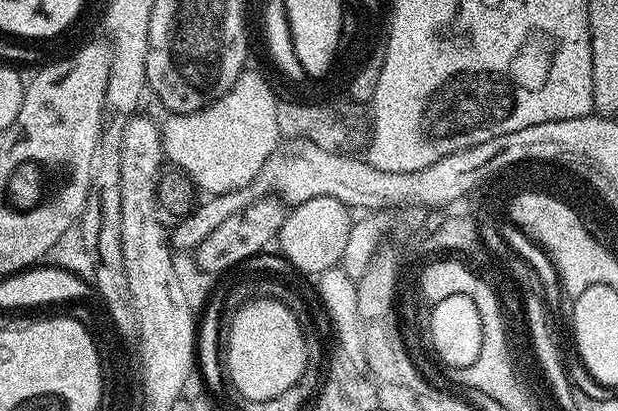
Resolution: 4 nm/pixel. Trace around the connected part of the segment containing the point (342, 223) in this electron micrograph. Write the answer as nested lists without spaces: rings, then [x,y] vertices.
[[[308,199],[293,206],[287,212],[278,231],[276,245],[302,273],[319,275],[328,268],[337,266],[345,258],[346,248],[351,243],[352,213],[340,199]]]

